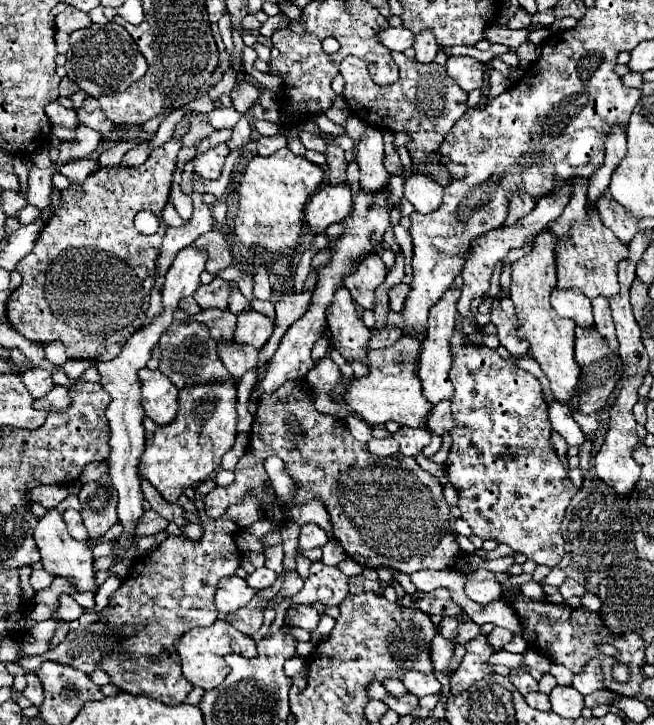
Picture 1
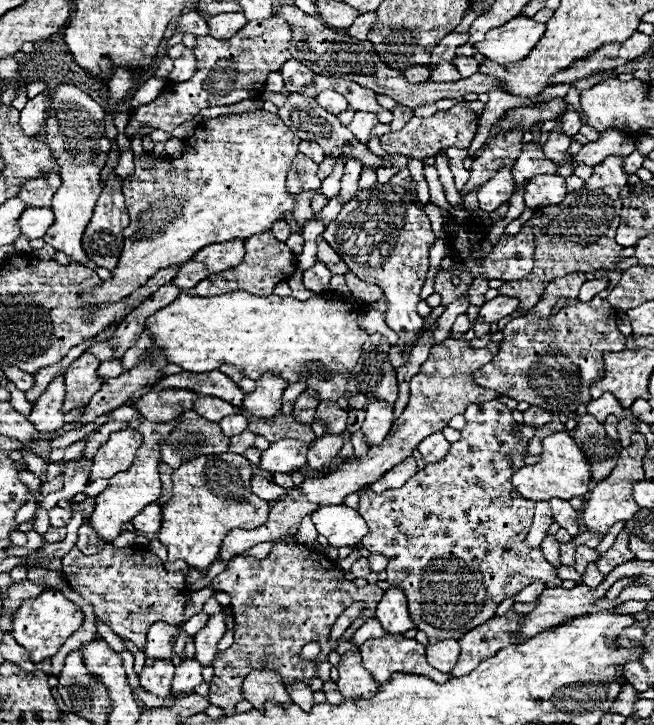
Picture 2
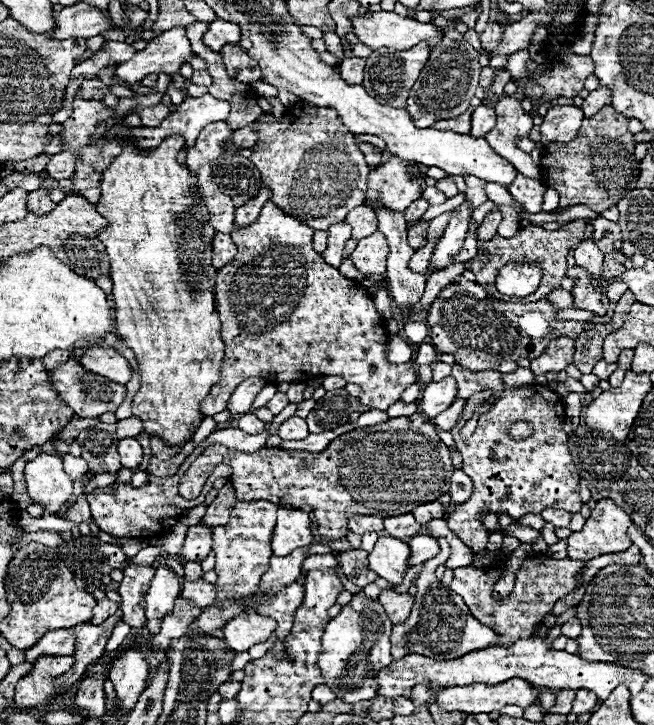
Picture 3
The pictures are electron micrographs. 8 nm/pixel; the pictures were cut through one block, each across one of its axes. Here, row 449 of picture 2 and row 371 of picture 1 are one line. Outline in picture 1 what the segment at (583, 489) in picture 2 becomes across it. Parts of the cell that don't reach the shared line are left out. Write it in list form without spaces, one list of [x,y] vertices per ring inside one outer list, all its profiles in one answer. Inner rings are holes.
[[[552,232],[538,234],[530,254],[522,256],[512,264],[512,288],[510,298],[514,302],[520,328],[518,336],[530,342],[528,354],[540,364],[542,372],[550,380],[554,398],[566,404],[576,390],[580,366],[574,362],[574,328],[572,320],[560,318],[550,306],[550,294],[556,288],[556,244],[558,236]]]

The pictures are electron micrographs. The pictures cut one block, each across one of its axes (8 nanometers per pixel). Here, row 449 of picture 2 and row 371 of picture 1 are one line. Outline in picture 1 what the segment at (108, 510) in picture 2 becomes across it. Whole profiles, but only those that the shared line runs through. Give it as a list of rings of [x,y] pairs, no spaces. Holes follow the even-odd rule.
[[[142,368],[142,406],[146,416],[152,418],[158,426],[170,424],[178,414],[178,390],[176,386],[160,372]]]

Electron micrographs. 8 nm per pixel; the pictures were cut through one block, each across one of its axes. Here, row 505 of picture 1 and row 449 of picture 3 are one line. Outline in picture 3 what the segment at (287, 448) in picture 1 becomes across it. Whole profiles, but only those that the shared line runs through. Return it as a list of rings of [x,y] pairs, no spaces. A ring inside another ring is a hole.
[[[422,414],[390,418],[384,424],[344,432],[318,454],[282,448],[262,448],[246,454],[226,446],[210,446],[180,478],[180,494],[196,498],[214,466],[222,460],[232,466],[230,481],[240,502],[268,500],[278,506],[310,506],[318,518],[318,534],[328,540],[340,540],[348,534],[346,522],[350,516],[380,514],[388,518],[436,500],[448,492],[448,478],[454,470],[448,446],[436,436],[434,424]],[[302,460],[310,464],[308,470],[298,468]]]

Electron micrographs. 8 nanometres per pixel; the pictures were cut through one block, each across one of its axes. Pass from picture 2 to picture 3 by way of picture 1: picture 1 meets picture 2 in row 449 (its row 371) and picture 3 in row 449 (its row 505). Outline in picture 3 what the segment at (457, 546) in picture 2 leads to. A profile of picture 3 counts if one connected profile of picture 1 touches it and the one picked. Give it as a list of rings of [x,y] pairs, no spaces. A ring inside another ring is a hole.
[[[530,384],[522,388],[508,388],[488,412],[478,416],[478,428],[470,438],[462,438],[460,430],[476,414],[476,406],[484,404],[492,392],[484,390],[474,394],[460,414],[456,426],[452,428],[452,436],[456,448],[462,454],[462,470],[472,478],[474,492],[472,496],[454,508],[448,514],[446,524],[448,528],[474,552],[486,550],[488,532],[484,528],[484,512],[490,514],[508,514],[510,518],[518,520],[526,514],[540,514],[546,508],[560,508],[568,512],[580,510],[580,496],[578,496],[578,470],[568,452],[568,434],[562,430],[564,426],[564,402],[562,398],[552,392],[548,386]],[[514,422],[530,422],[532,436],[524,440],[510,438],[510,426]]]

